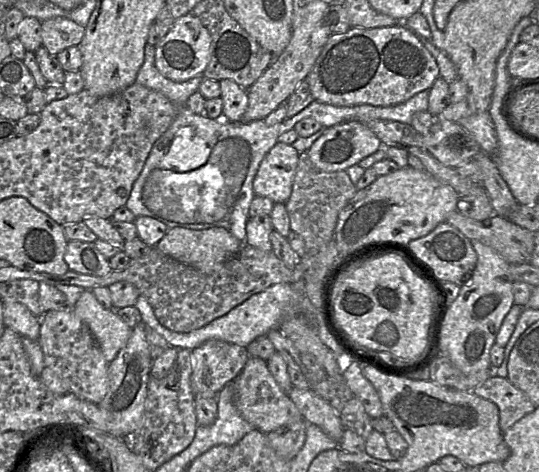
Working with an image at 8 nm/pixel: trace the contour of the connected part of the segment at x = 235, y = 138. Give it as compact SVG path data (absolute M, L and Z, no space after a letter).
M147 43L144 48L144 62L141 65L135 83L155 90L168 98L178 109L178 112L169 128L153 144L145 164L135 180L130 196L125 206L135 215L155 218L164 223L168 228L188 228L204 230L212 227L222 227L230 231L242 242L246 240L246 225L249 220L249 208L255 193L253 180L266 154L278 142L283 133L294 129L296 123L304 118L311 117L318 121L323 128L309 137L299 137L292 146L299 152L308 151L313 143L324 133L325 128L347 121L359 121L367 123L371 120L398 121L411 124L415 113L427 111L428 90L424 90L412 96L405 102L392 106L372 106L368 104L355 106L334 106L318 101L313 101L296 115L285 119L275 125L267 125L262 120L254 120L247 123L233 123L225 119L209 118L194 114L185 107L187 98L195 93L204 76L196 76L192 79L175 82L162 76L155 66L155 46Z

